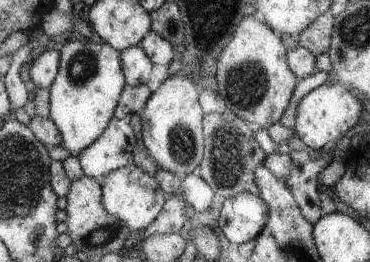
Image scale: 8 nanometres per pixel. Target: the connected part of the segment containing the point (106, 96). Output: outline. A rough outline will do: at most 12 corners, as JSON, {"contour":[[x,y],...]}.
{"contour":[[76,38],[60,53],[49,118],[78,157],[127,85],[120,52]]}

